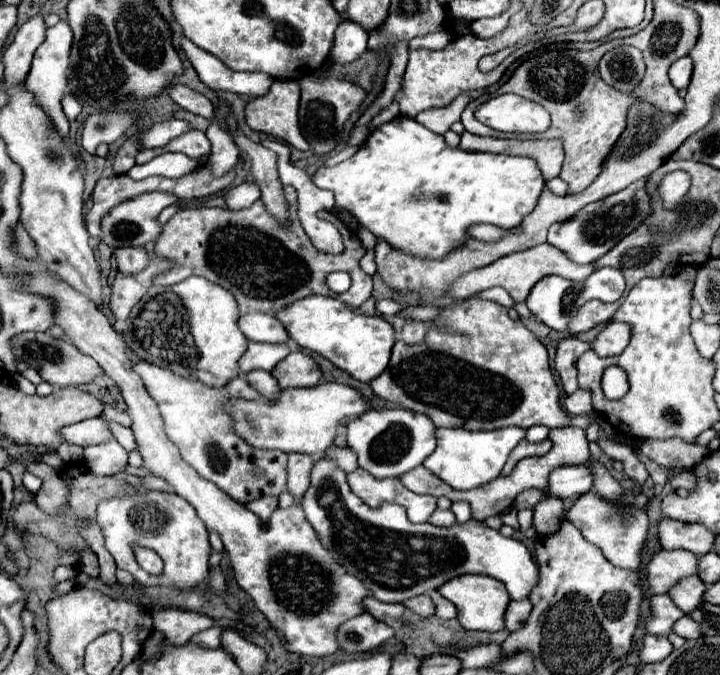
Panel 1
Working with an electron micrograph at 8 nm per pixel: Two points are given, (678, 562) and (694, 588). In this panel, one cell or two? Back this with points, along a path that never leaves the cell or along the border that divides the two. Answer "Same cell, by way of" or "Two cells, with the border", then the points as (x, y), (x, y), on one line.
Two cells, with the border (668, 593), (671, 589), (679, 585), (679, 583), (683, 581), (683, 579), (698, 575)

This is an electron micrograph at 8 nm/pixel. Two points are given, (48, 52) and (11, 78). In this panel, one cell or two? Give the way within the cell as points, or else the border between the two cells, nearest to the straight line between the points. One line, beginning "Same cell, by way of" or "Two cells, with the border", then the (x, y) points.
Two cells, with the border (25, 81), (30, 71), (34, 54), (45, 40), (47, 28)

